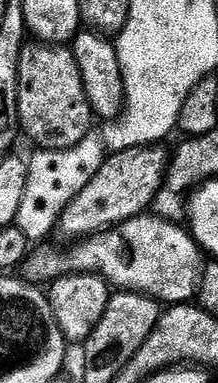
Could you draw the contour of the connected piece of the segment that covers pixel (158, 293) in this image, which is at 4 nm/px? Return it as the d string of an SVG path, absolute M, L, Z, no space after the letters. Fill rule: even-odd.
M155 215L131 217L122 225L124 237L119 228L112 227L84 237L65 253L55 253L52 249L40 249L36 253L35 250L23 266L23 276L32 283L51 283L65 275L99 275L120 291L143 293L169 306L188 303L198 293L202 250L191 232L180 228L184 227Z

